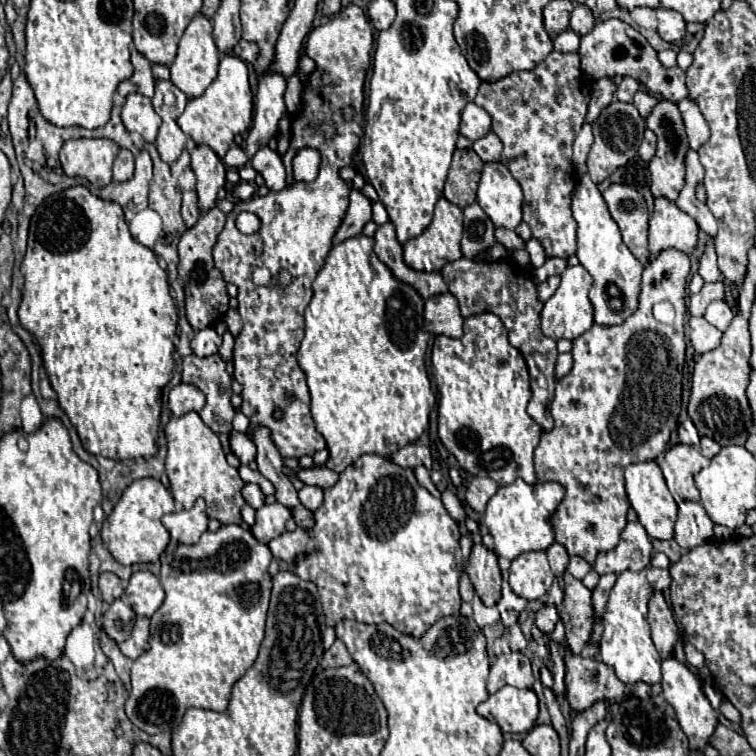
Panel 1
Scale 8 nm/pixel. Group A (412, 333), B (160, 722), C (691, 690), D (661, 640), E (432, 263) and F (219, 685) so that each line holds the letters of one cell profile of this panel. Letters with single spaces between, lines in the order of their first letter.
A
B F
C
D
E

